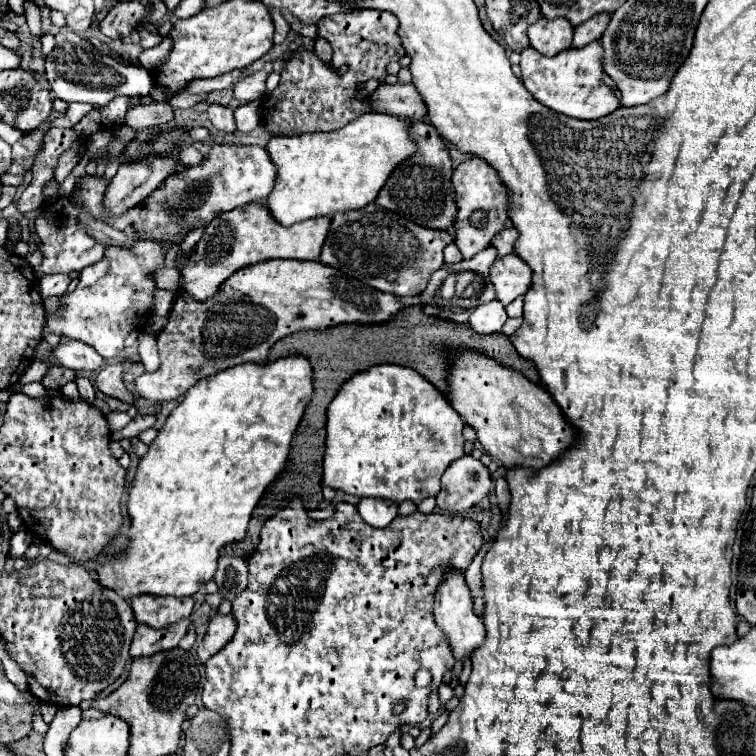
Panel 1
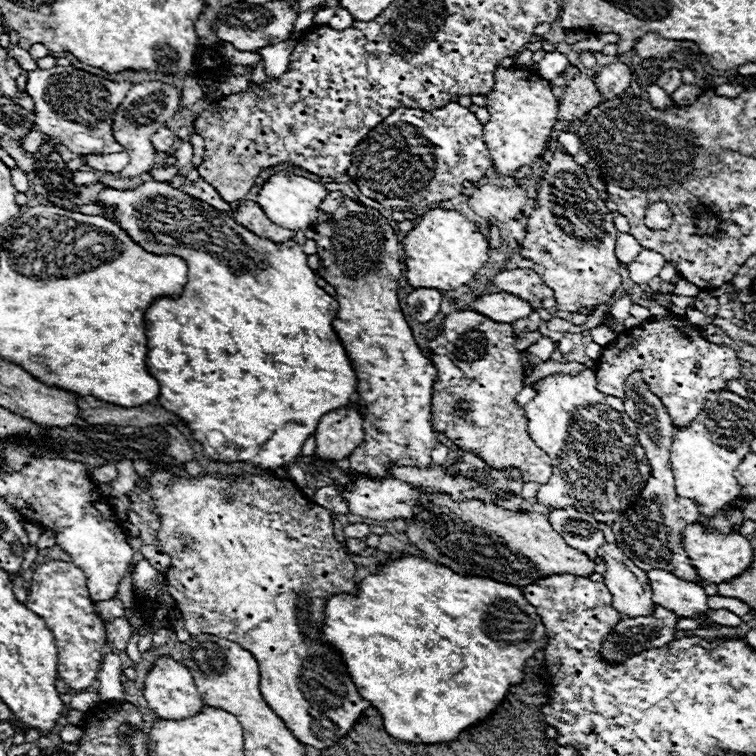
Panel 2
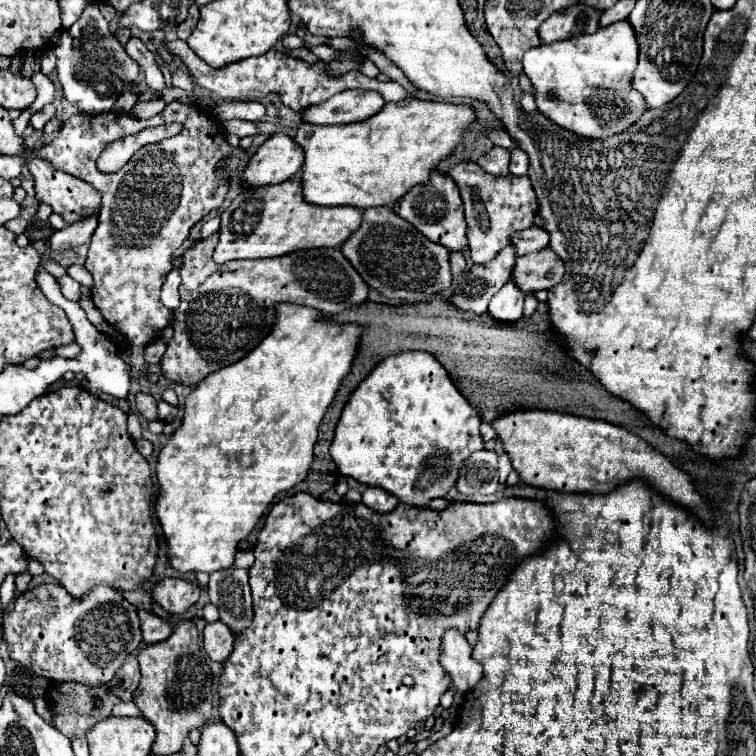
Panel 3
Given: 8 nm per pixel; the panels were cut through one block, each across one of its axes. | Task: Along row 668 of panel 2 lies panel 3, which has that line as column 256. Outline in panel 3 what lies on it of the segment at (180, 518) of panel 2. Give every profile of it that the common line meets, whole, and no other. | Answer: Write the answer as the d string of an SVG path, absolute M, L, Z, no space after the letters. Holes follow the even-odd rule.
M218 232L208 238L196 242L190 250L182 254L184 264L180 268L182 284L180 284L180 306L174 310L174 336L166 346L166 352L160 362L162 376L178 382L182 386L196 386L208 374L230 366L252 352L272 330L276 318L276 306L280 302L308 306L320 312L320 316L332 316L342 310L348 310L356 304L366 302L368 284L360 278L360 274L352 268L352 264L340 254L338 248L318 248L318 250L302 250L278 258L266 260L232 260L228 264L216 264L212 260L212 252L218 244Z

